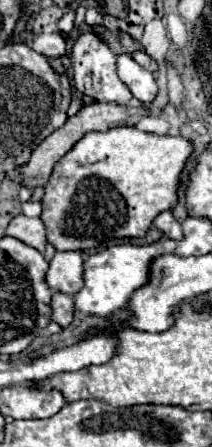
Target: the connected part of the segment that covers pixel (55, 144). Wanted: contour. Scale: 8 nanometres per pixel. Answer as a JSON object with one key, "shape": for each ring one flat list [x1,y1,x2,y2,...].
{"shape":[[94,102,88,106,82,106,82,110,76,116,70,116,68,122,58,128,56,132,52,132,50,136,46,136,34,150,30,160,20,166,20,176,22,176,22,184,28,188,36,188,36,186,44,186,54,164,88,132,104,132,116,126,134,126,142,116,146,116,148,110,146,108,134,108,134,106,120,106,120,104,108,104,108,102]]}

